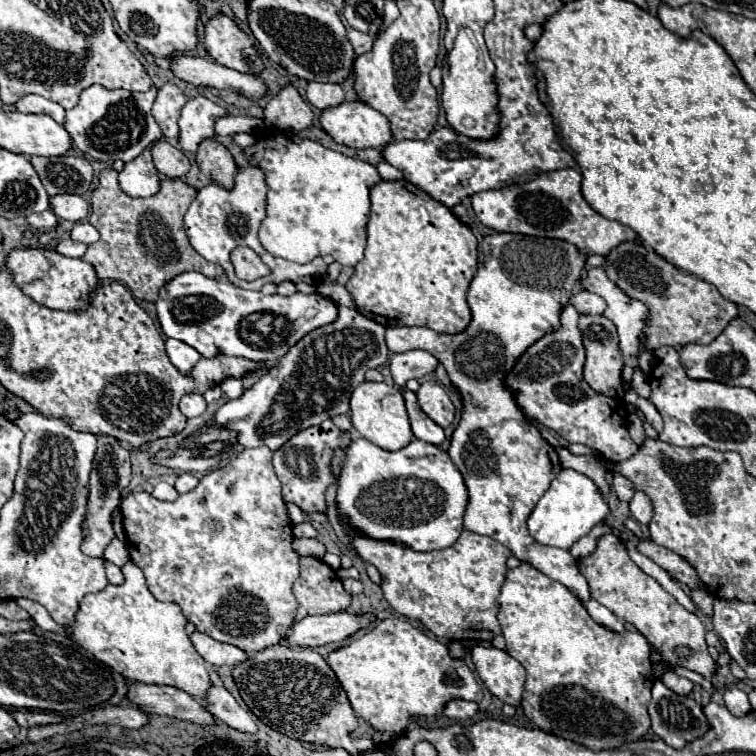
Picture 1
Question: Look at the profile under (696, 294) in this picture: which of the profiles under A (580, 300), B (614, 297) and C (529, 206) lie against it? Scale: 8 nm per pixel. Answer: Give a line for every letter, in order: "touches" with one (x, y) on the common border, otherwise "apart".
A: apart
B: touches (630, 298)
C: touches (618, 244)

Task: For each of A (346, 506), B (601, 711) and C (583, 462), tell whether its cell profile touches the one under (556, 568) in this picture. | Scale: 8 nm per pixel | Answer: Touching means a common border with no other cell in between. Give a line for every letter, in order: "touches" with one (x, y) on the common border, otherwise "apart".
A: touches (464, 484)
B: touches (554, 580)
C: touches (558, 458)

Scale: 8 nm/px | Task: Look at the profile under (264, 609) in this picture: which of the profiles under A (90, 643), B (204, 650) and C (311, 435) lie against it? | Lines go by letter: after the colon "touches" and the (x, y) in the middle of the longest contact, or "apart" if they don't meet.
A: touches (154, 594)
B: touches (222, 642)
C: touches (277, 477)

